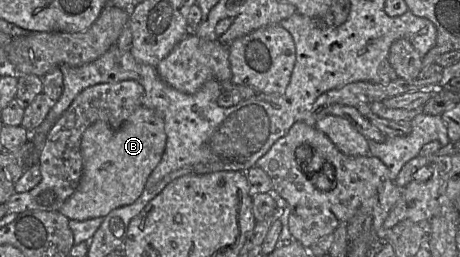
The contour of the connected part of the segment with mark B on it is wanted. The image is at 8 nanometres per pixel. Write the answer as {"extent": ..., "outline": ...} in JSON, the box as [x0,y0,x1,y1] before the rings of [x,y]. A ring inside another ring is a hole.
{"extent":[59,106,165,221],"outline":[[[144,106],[136,108],[117,130],[104,121],[91,124],[81,137],[82,177],[75,192],[59,212],[69,220],[85,221],[104,218],[114,209],[133,204],[142,194],[149,175],[159,164],[165,145],[163,119],[155,110]]]}

